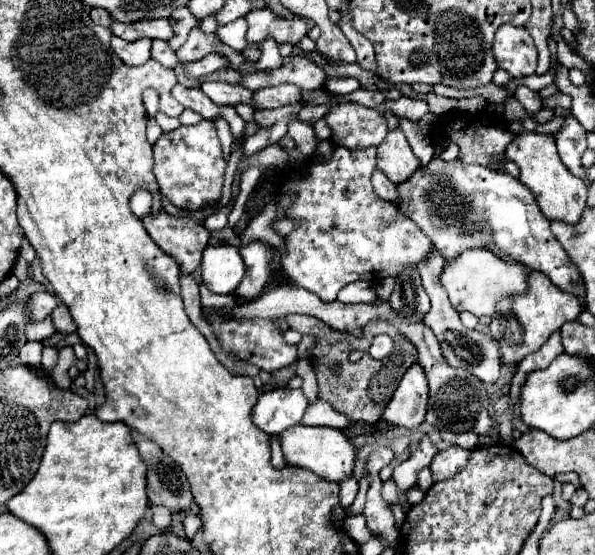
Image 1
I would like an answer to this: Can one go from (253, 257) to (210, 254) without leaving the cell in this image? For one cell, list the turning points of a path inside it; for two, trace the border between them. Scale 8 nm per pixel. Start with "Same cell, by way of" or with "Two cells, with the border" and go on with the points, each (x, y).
Two cells, with the border (233, 294), (246, 275), (246, 265), (240, 254), (239, 246)

